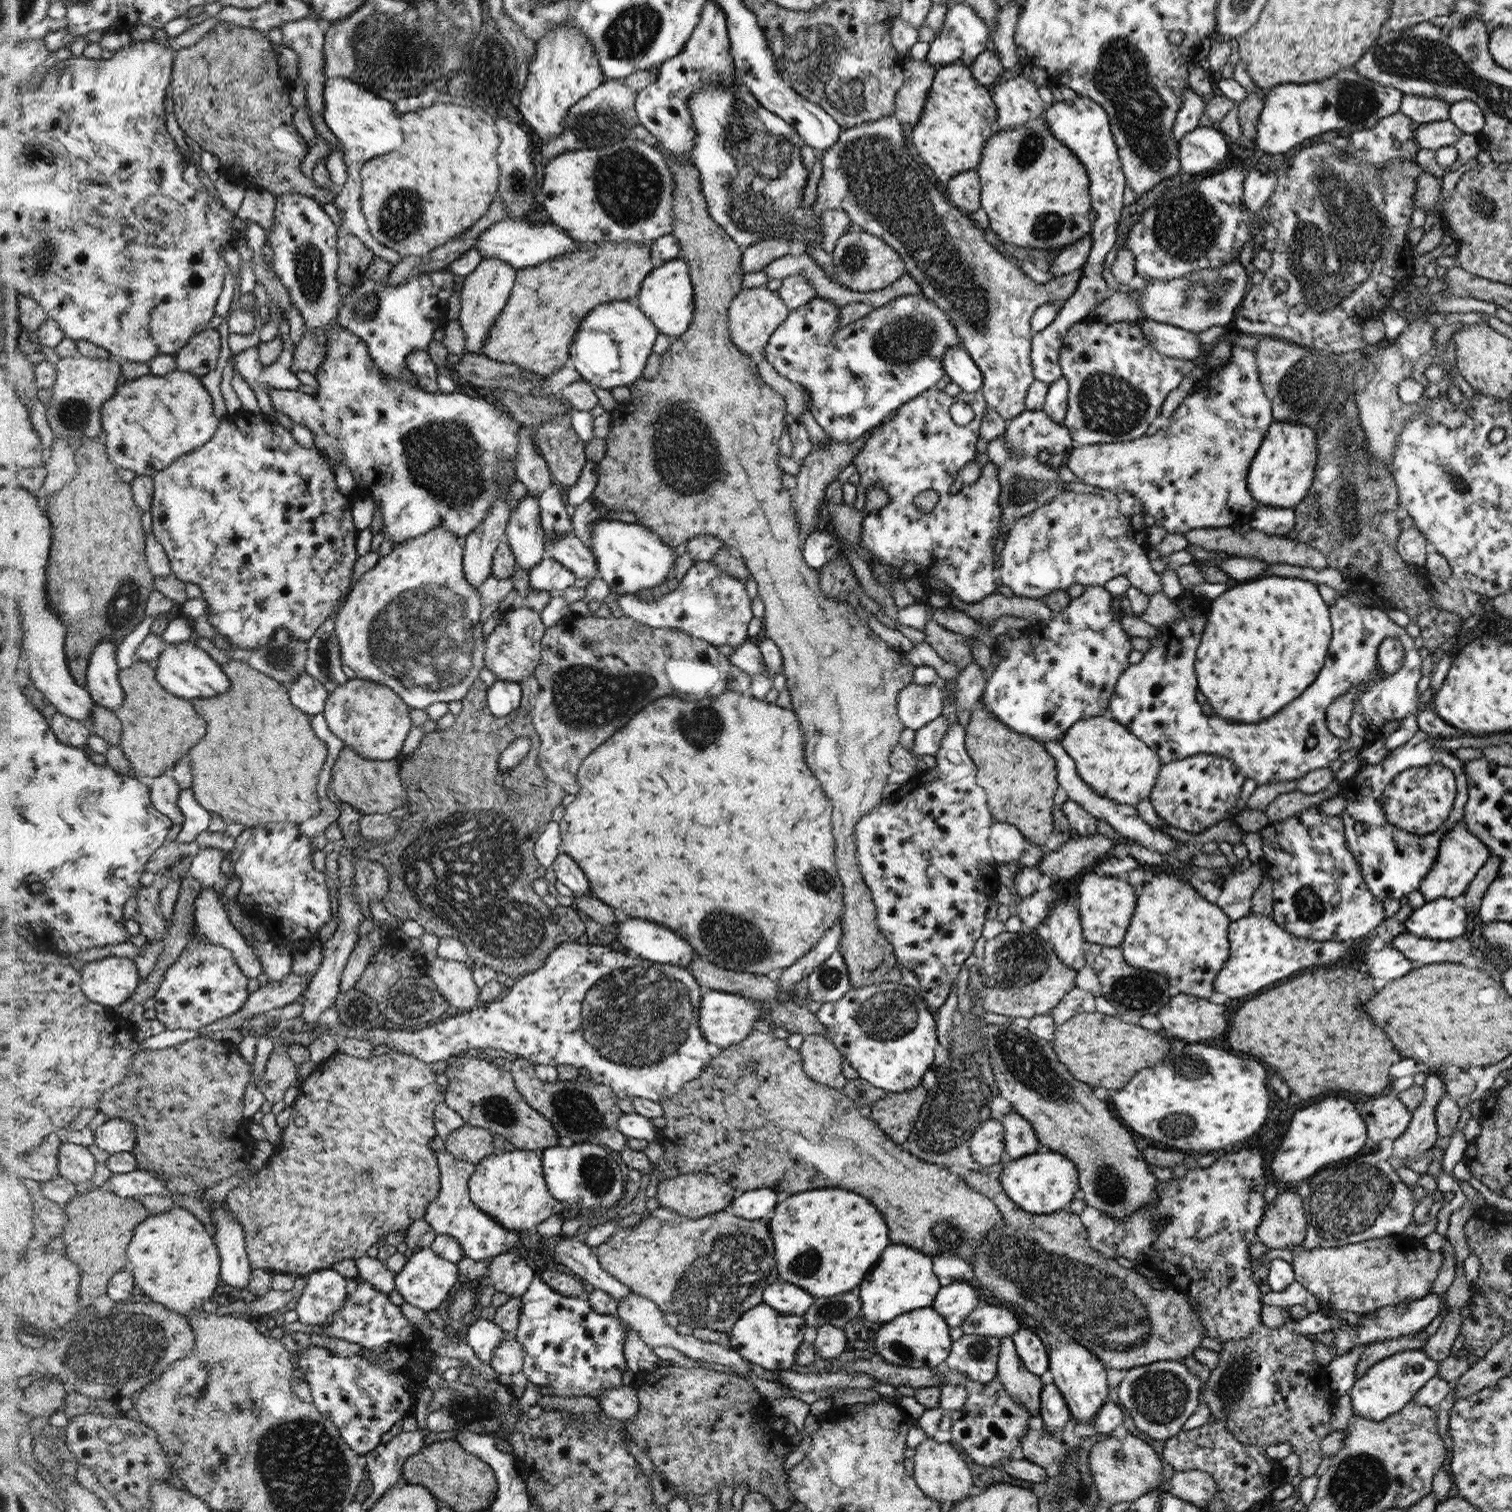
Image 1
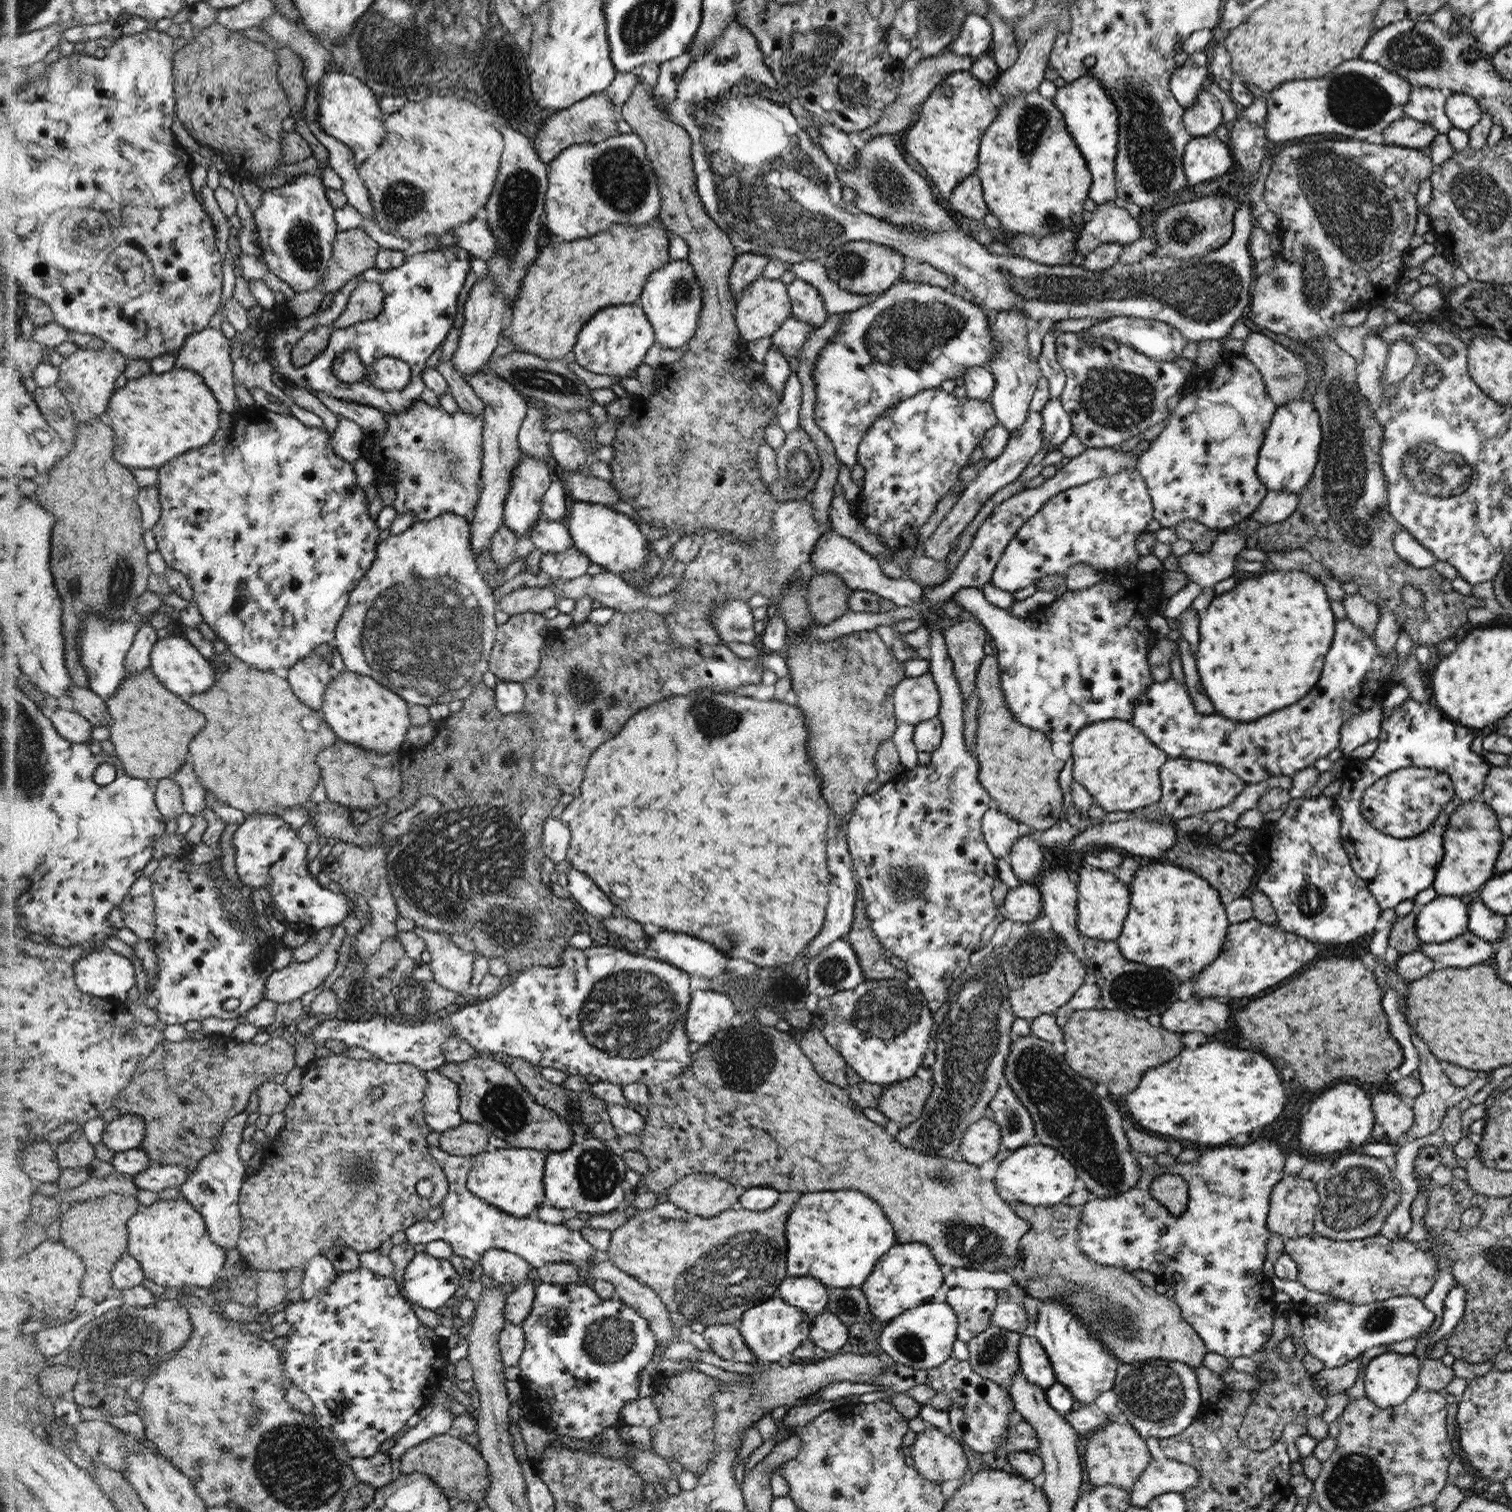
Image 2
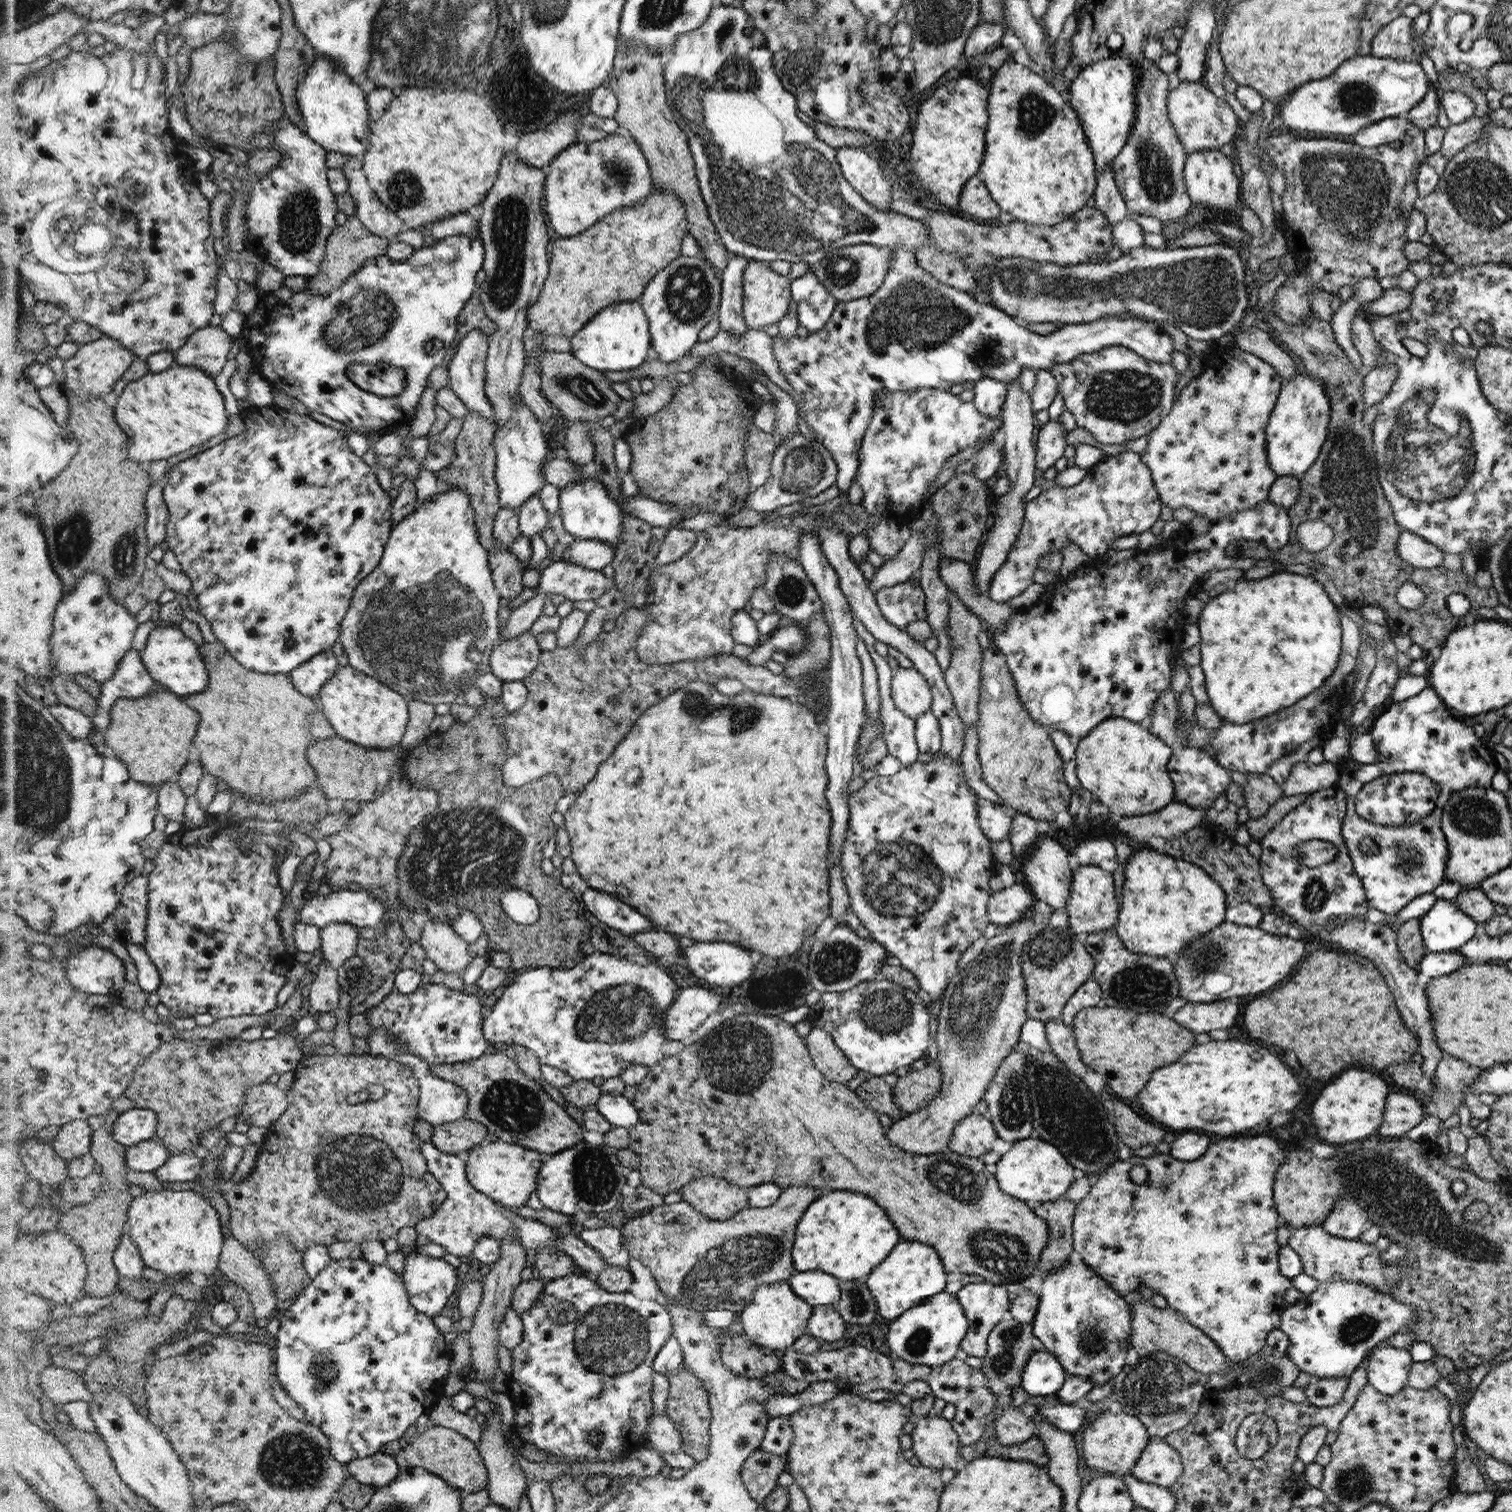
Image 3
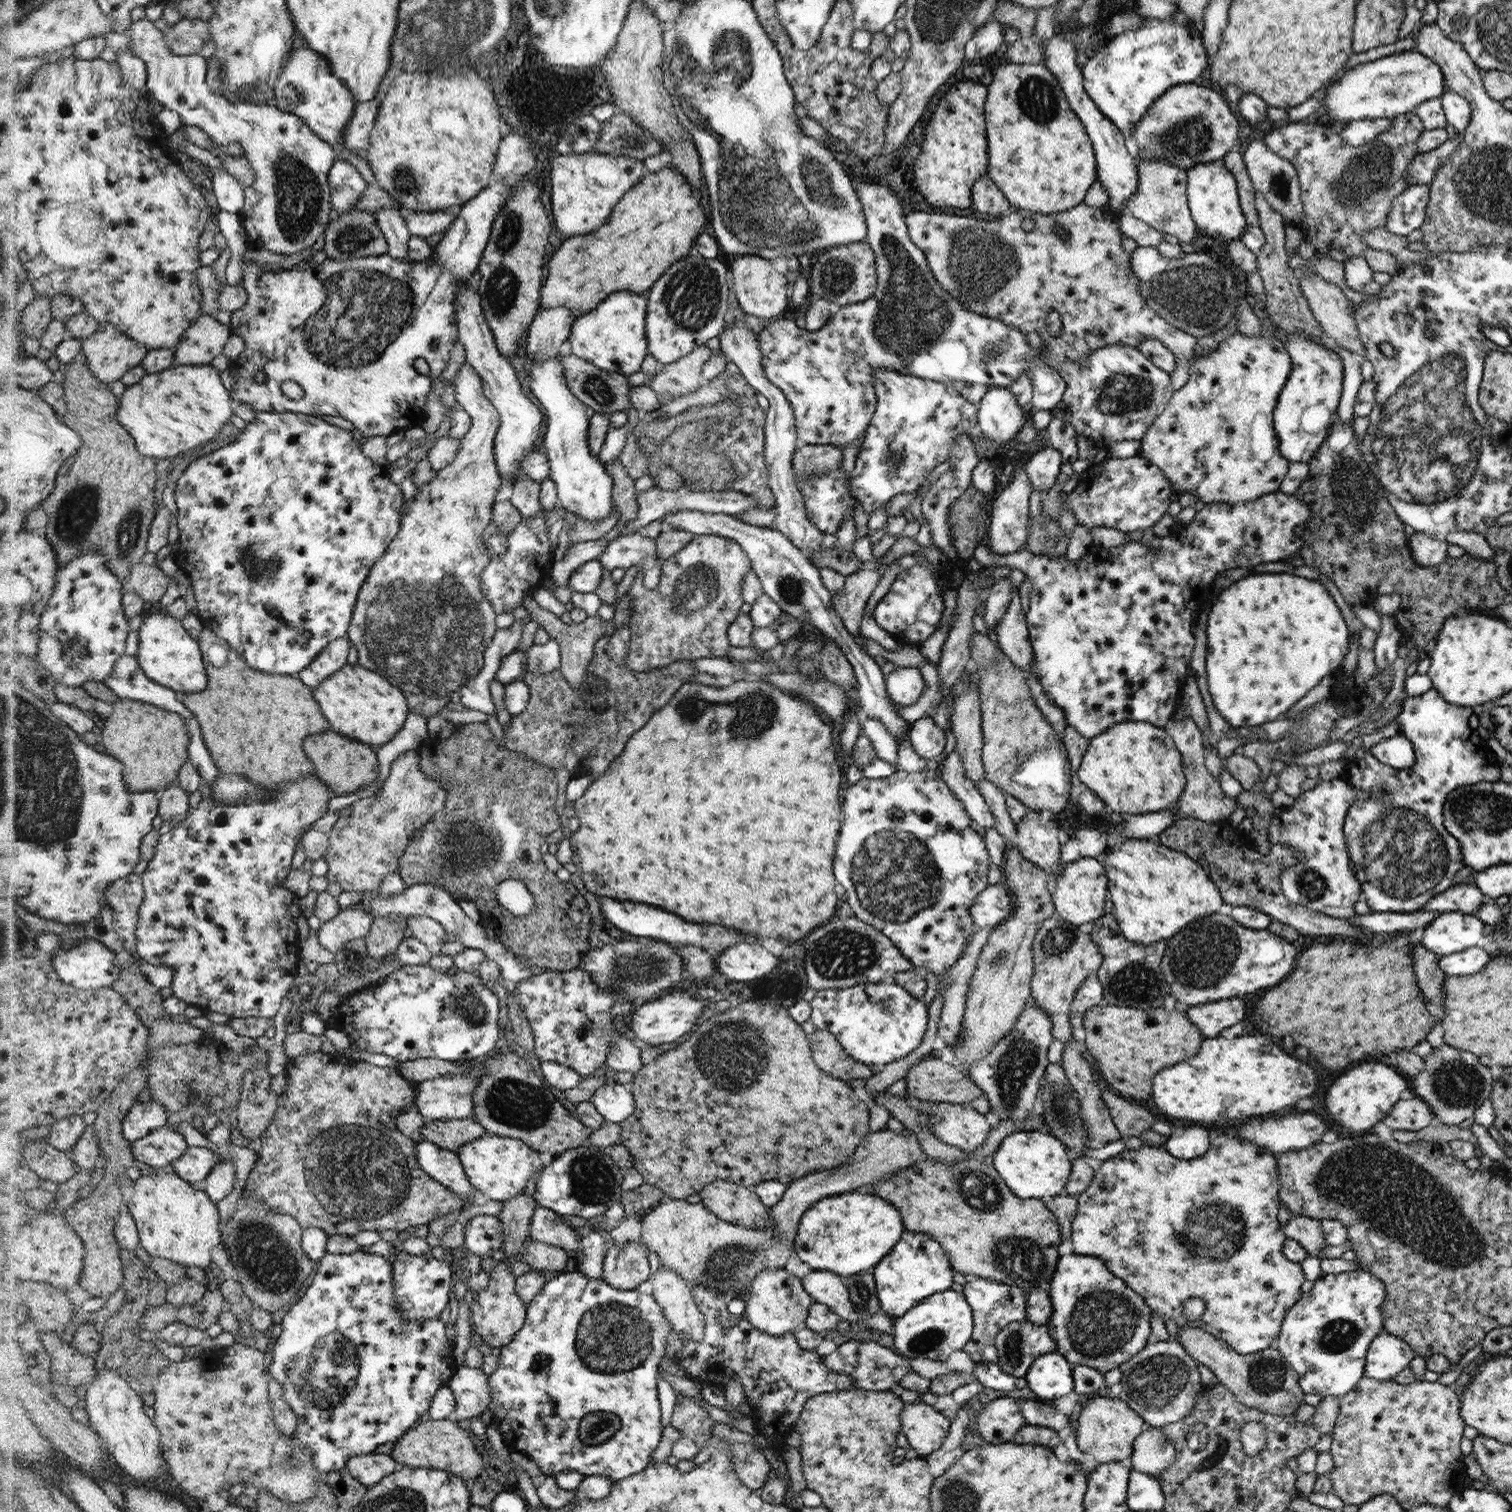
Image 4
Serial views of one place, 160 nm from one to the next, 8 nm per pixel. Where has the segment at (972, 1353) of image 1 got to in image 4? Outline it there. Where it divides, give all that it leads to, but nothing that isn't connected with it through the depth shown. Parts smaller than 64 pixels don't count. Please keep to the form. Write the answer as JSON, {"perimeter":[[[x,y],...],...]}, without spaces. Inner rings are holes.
{"perimeter":[[[1028,1320],[1013,1322],[1000,1330],[996,1338],[997,1364],[1010,1376],[1024,1377],[1037,1357],[1056,1353],[1057,1343],[1049,1326]]]}

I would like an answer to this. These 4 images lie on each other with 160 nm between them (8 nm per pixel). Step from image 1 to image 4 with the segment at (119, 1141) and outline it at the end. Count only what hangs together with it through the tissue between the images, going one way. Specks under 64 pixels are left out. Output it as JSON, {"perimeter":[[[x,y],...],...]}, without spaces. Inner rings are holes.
{"perimeter":[[[162,1102],[137,1103],[125,1119],[125,1136],[133,1141],[144,1138],[155,1129],[168,1126],[169,1116],[170,1112]]]}

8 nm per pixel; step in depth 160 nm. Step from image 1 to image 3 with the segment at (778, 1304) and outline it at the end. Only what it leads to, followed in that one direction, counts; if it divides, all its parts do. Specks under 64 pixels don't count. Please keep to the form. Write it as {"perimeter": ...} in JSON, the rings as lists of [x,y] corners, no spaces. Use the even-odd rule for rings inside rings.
{"perimeter":[[[822,1271],[799,1272],[788,1281],[793,1290],[812,1306],[836,1306],[841,1298],[838,1279]]]}

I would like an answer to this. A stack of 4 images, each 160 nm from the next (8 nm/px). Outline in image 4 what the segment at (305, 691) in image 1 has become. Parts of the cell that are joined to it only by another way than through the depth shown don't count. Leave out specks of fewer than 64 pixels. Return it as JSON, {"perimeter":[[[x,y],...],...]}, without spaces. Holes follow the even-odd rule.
{"perimeter":[[[348,638],[337,639],[318,656],[308,669],[302,670],[296,676],[300,676],[302,682],[306,682],[306,686],[313,690],[347,664],[349,648]]]}

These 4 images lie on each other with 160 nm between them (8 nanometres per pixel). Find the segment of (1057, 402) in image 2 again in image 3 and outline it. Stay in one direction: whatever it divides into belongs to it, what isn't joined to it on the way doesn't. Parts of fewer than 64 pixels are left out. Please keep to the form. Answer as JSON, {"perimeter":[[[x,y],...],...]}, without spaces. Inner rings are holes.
{"perimeter":[[[1049,420],[1036,431],[1036,465],[1045,471],[1062,458],[1067,440],[1064,436],[1064,426],[1061,421]]]}

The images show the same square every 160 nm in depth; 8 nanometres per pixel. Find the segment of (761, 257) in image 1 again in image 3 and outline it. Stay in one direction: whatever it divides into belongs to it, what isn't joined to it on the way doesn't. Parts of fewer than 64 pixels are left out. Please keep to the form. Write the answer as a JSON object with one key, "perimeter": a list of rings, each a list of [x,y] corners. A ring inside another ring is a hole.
{"perimeter":[[[735,255],[725,266],[720,276],[723,292],[719,314],[720,328],[735,337],[741,337],[749,328],[743,317],[743,274],[748,266],[748,260]]]}

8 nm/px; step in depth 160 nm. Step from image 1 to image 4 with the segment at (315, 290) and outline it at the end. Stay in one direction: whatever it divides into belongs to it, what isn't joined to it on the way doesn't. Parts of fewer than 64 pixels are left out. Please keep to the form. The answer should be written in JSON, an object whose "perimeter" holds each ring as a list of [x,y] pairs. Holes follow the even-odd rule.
{"perimeter":[[[145,18],[138,22],[138,24],[132,25],[132,28],[128,30],[129,35],[132,39],[132,48],[138,56],[141,56],[148,63],[149,70],[149,90],[152,92],[153,98],[161,101],[164,105],[167,105],[171,110],[178,112],[179,116],[182,118],[182,122],[186,125],[198,126],[199,128],[206,131],[212,140],[216,142],[218,145],[224,145],[224,147],[228,144],[240,143],[244,149],[244,158],[250,159],[252,162],[252,168],[254,168],[254,174],[256,174],[256,181],[254,181],[254,186],[250,187],[247,190],[247,205],[244,207],[242,215],[240,217],[241,223],[245,226],[247,236],[248,236],[248,247],[252,249],[266,249],[278,254],[285,255],[287,254],[300,254],[306,248],[311,248],[312,244],[324,234],[324,230],[326,230],[326,226],[328,226],[328,214],[330,214],[330,188],[328,188],[328,172],[333,169],[334,158],[336,158],[336,154],[334,154],[334,148],[322,139],[320,135],[318,135],[314,130],[304,121],[304,119],[300,118],[296,114],[290,114],[289,111],[284,111],[277,105],[262,105],[262,104],[254,104],[248,102],[242,103],[232,103],[225,95],[220,93],[216,93],[215,90],[210,86],[208,82],[208,73],[209,73],[209,59],[204,58],[204,56],[200,56],[200,54],[194,54],[190,56],[180,55],[178,56],[173,48],[168,44],[166,40],[166,32],[162,32],[162,30],[158,30],[158,26],[154,24],[154,21]]]}

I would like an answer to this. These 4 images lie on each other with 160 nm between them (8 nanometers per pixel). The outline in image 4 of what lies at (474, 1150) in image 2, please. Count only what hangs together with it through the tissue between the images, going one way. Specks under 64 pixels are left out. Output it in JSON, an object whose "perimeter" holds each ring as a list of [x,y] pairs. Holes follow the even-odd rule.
{"perimeter":[[[474,1118],[427,1120],[421,1132],[426,1141],[439,1148],[458,1152],[466,1143],[484,1136],[484,1127]]]}

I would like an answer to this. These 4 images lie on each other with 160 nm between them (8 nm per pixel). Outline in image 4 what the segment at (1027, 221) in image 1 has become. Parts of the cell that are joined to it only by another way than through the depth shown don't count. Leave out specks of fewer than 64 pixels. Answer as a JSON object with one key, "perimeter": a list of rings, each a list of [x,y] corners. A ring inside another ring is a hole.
{"perimeter":[[[1042,63],[1032,64],[1014,64],[1000,65],[995,68],[988,90],[988,100],[985,102],[985,125],[988,127],[988,151],[989,151],[989,174],[988,176],[1000,189],[1000,193],[1008,201],[1011,206],[1015,206],[1020,210],[1028,210],[1030,212],[1039,212],[1040,214],[1050,214],[1054,212],[1064,212],[1065,210],[1073,209],[1082,204],[1084,196],[1092,184],[1096,183],[1096,158],[1091,138],[1085,125],[1081,119],[1077,117],[1077,113],[1072,109],[1069,99],[1065,94],[1063,87],[1058,78],[1056,78],[1052,71]]]}

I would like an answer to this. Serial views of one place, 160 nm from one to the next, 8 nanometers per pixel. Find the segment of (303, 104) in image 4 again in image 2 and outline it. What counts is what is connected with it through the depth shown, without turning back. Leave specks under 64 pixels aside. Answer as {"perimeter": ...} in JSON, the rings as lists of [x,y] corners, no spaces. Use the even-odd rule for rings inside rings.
{"perimeter":[[[342,72],[327,73],[319,84],[319,110],[317,119],[320,126],[330,135],[347,144],[354,154],[359,167],[381,146],[387,136],[386,113],[380,109],[375,92],[353,75]]]}

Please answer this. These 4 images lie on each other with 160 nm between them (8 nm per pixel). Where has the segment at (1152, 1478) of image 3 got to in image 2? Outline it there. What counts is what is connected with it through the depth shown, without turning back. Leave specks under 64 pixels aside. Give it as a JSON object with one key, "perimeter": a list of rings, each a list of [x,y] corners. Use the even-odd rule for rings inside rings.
{"perimeter":[[[1153,1458],[1130,1491],[1131,1506],[1145,1507],[1164,1492],[1183,1493],[1192,1490],[1198,1481],[1199,1472],[1193,1466],[1171,1458]]]}

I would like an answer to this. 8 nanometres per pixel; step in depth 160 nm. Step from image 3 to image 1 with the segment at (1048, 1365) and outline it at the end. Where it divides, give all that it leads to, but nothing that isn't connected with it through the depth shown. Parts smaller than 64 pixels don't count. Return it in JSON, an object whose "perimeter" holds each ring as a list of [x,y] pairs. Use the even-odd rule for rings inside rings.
{"perimeter":[[[1027,1327],[1018,1329],[1011,1337],[1025,1367],[1032,1374],[1042,1376],[1048,1370],[1048,1350],[1040,1337]]]}

